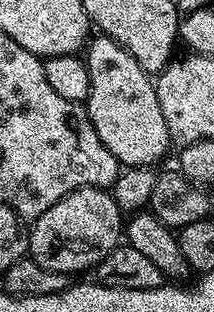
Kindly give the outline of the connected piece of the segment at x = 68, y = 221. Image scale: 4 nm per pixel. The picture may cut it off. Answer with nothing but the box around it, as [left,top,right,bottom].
[27,187,125,275]

